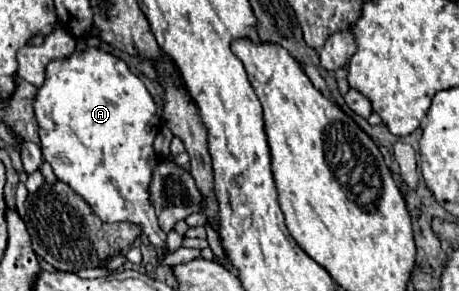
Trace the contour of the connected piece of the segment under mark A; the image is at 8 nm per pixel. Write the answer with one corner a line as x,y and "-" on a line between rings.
97,48
75,50
67,58
53,58
45,66
45,82
37,88
33,102
35,118
39,124
39,138
43,158
53,166
55,176
61,182
67,182
93,212
103,222
135,222
143,228
145,236
163,258
167,256
165,238
167,234
159,228
153,206
149,204
149,182
151,172
157,164
157,154
153,150
153,140
159,132
161,120
157,116
155,102
147,92
145,84
129,70
129,66
115,54

